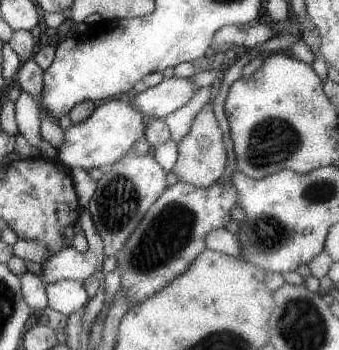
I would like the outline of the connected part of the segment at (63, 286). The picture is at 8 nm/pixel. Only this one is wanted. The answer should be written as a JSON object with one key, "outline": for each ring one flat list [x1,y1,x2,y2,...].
{"outline":[[60,279,53,283,46,283,45,295,47,305,66,316,84,306,89,299,82,282,74,279]]}

